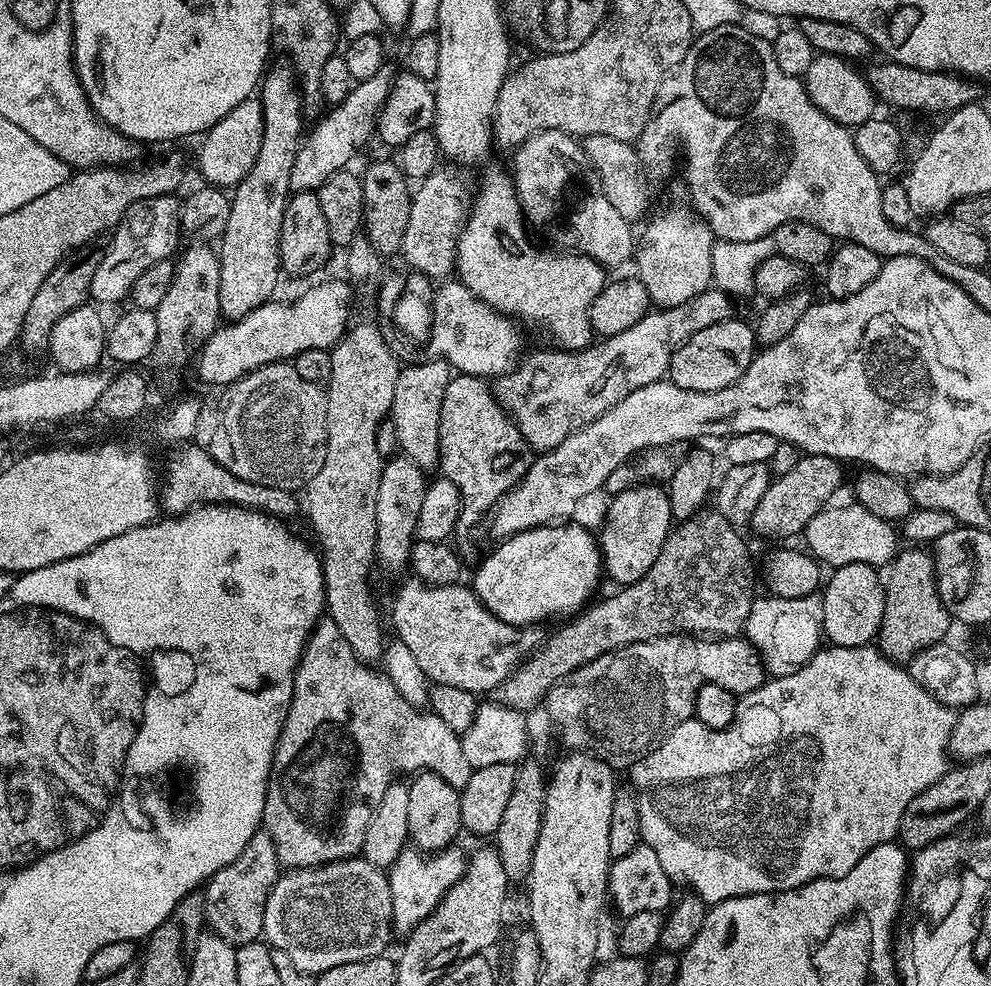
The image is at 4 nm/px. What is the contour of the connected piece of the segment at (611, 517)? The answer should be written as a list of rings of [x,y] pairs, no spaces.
[[[659,483],[636,484],[622,490],[608,501],[608,513],[604,516],[604,529],[598,532],[602,553],[602,568],[616,586],[636,584],[658,562],[660,551],[670,540],[674,527],[670,498]]]

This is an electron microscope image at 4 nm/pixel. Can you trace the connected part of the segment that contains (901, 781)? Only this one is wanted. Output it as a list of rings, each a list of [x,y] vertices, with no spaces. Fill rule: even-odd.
[[[824,646],[820,651],[812,657],[810,662],[806,662],[800,668],[791,672],[785,672],[777,675],[775,678],[765,679],[762,686],[755,688],[753,692],[743,693],[736,702],[736,717],[729,728],[722,730],[710,730],[706,726],[702,726],[702,722],[696,719],[690,719],[679,724],[672,732],[668,733],[659,744],[655,745],[651,750],[643,753],[635,761],[636,764],[632,768],[632,781],[630,787],[636,793],[636,801],[638,802],[638,818],[640,819],[640,838],[645,844],[649,844],[658,854],[659,860],[662,862],[662,870],[666,870],[666,874],[672,879],[673,885],[680,886],[685,884],[685,889],[691,890],[695,895],[701,896],[705,904],[711,906],[720,904],[723,900],[730,898],[738,898],[739,896],[753,896],[754,894],[770,894],[771,892],[785,892],[791,888],[797,888],[803,884],[808,884],[812,880],[837,880],[839,876],[850,874],[850,870],[854,870],[854,866],[858,866],[858,862],[862,862],[862,858],[870,850],[874,850],[874,846],[886,844],[897,839],[900,823],[902,822],[902,814],[906,814],[906,806],[910,806],[910,802],[914,802],[914,798],[918,798],[918,794],[922,794],[922,790],[926,790],[926,786],[930,786],[934,782],[938,782],[938,778],[942,778],[942,774],[948,771],[950,767],[950,753],[948,743],[950,742],[950,734],[954,730],[954,722],[957,713],[947,705],[934,699],[927,690],[918,682],[914,682],[914,678],[908,673],[907,667],[901,666],[897,661],[888,659],[879,647],[865,646]]]

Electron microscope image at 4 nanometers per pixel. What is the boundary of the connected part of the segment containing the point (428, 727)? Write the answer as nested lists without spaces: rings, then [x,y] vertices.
[[[327,618],[321,619],[320,623],[313,628],[312,633],[308,635],[308,641],[304,647],[304,653],[300,656],[300,665],[296,667],[296,674],[294,676],[294,690],[292,691],[292,701],[288,707],[288,713],[284,719],[284,724],[280,727],[280,737],[276,743],[276,753],[272,759],[272,773],[268,776],[268,789],[266,790],[266,802],[264,803],[264,819],[262,821],[263,831],[270,834],[270,838],[274,838],[274,850],[278,850],[278,858],[280,859],[281,865],[285,869],[296,869],[296,868],[312,868],[318,867],[320,864],[332,863],[335,860],[350,859],[352,857],[359,857],[361,855],[360,847],[362,846],[362,838],[366,838],[366,826],[370,826],[370,818],[374,814],[374,810],[378,806],[378,802],[382,802],[382,796],[386,794],[388,787],[394,783],[397,779],[396,772],[408,772],[407,774],[415,774],[417,772],[422,772],[425,770],[431,770],[432,772],[438,774],[442,778],[446,778],[446,782],[450,782],[450,786],[462,789],[466,786],[466,782],[470,782],[472,773],[474,771],[474,765],[469,762],[466,758],[466,754],[462,751],[462,742],[460,741],[460,736],[454,730],[450,730],[450,726],[446,726],[446,722],[442,722],[442,718],[438,718],[430,710],[425,710],[424,708],[415,708],[406,702],[405,698],[402,698],[402,694],[395,689],[394,682],[391,681],[389,676],[385,675],[383,671],[378,670],[375,672],[375,667],[369,666],[365,661],[360,660],[356,657],[354,650],[350,648],[350,642],[342,636],[342,630],[338,630],[338,626],[332,620]]]

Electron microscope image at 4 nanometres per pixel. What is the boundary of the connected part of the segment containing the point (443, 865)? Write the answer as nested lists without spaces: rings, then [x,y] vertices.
[[[409,846],[387,869],[390,897],[393,902],[393,929],[397,933],[409,934],[415,930],[429,914],[444,901],[446,895],[459,880],[464,879],[468,870],[469,853],[459,846],[444,848],[441,852],[421,852],[415,846]]]

